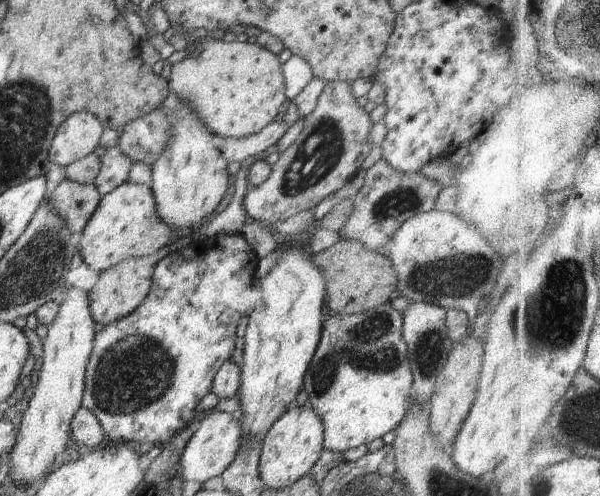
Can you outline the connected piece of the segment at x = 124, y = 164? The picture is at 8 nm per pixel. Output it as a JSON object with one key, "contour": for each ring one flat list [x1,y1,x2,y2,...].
{"contour":[[118,147,107,149,100,161,102,161,102,167,93,184,101,196,129,181,128,174,134,163]]}

